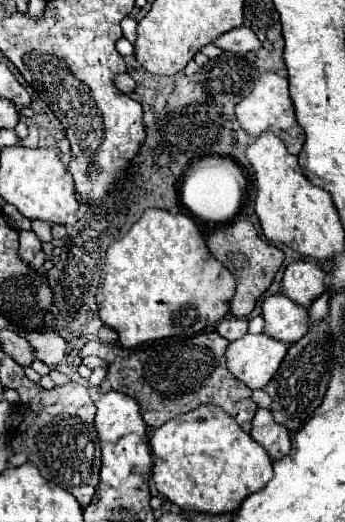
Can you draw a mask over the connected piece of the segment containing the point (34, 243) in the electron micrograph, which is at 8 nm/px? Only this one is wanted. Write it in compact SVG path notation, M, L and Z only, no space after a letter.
M21 231L21 241L19 241L19 255L25 259L31 267L41 267L45 263L45 253L41 247L39 237L33 231Z

